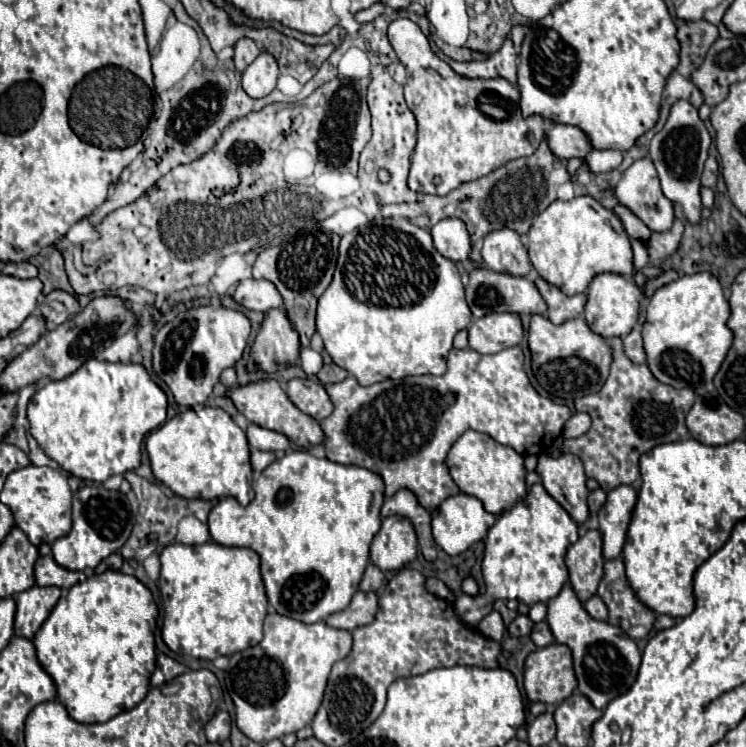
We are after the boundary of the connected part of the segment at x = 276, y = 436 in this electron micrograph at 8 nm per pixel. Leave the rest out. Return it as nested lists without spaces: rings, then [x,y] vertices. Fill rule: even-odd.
[[[249,424],[249,428],[247,428],[247,440],[249,440],[249,446],[257,448],[257,450],[277,452],[277,450],[287,450],[289,448],[289,440],[287,440],[285,434],[261,428],[257,424]]]

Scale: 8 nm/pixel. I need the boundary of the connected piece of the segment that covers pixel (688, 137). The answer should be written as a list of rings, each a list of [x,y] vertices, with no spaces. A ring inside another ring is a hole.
[[[679,100],[673,104],[671,114],[661,132],[657,132],[649,146],[649,156],[655,164],[659,180],[663,184],[663,194],[675,206],[681,208],[681,220],[689,224],[701,224],[701,174],[703,164],[709,156],[711,136],[697,114],[697,108],[687,100]]]

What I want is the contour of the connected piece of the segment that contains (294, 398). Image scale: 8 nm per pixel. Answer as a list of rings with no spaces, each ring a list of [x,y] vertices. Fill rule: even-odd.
[[[291,380],[287,384],[287,394],[291,398],[291,402],[305,414],[309,414],[315,420],[325,420],[331,412],[333,412],[333,402],[327,394],[327,390],[315,382],[315,380]]]

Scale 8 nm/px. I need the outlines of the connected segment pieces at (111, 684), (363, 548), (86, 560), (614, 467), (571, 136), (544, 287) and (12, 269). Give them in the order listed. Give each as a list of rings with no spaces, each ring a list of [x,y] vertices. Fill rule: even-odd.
[[[117,570],[95,574],[83,584],[75,584],[61,596],[61,600],[33,638],[33,644],[39,664],[53,678],[57,696],[75,722],[107,722],[117,714],[135,708],[145,698],[149,690],[149,678],[155,670],[155,626],[157,604],[149,588],[145,588],[135,576],[127,576]]]
[[[295,450],[295,452],[287,454],[287,456],[283,456],[281,460],[275,460],[269,468],[265,468],[261,472],[261,476],[257,480],[253,480],[253,492],[255,492],[255,498],[247,506],[241,506],[235,498],[223,498],[213,506],[213,510],[209,512],[209,532],[211,532],[213,542],[217,542],[221,546],[245,546],[245,548],[251,548],[251,550],[255,550],[259,554],[267,600],[275,608],[277,614],[295,618],[295,620],[305,622],[305,624],[315,624],[315,622],[325,620],[327,616],[335,614],[335,612],[347,608],[349,602],[351,602],[351,596],[359,590],[359,582],[361,582],[361,576],[365,572],[365,564],[369,562],[371,540],[373,540],[373,536],[377,534],[377,530],[381,526],[381,516],[379,516],[381,504],[383,504],[383,480],[381,480],[381,476],[367,470],[367,468],[361,468],[361,466],[333,464],[327,458],[315,458],[307,450]]]
[[[95,486],[79,488],[73,496],[73,528],[69,536],[63,536],[53,542],[53,558],[59,566],[67,570],[85,570],[95,568],[109,554],[121,550],[131,534],[131,510],[125,504],[127,498],[121,492],[107,492]]]
[[[609,338],[613,348],[611,374],[603,388],[595,394],[587,394],[575,400],[577,412],[587,412],[593,420],[589,432],[579,438],[563,442],[563,452],[571,452],[583,460],[585,474],[595,478],[599,486],[609,492],[621,484],[641,486],[639,458],[643,452],[657,444],[685,440],[689,430],[685,426],[685,414],[693,406],[691,388],[673,388],[659,382],[647,364],[633,364],[623,350],[621,338]]]
[[[553,124],[551,128],[547,128],[545,140],[553,156],[561,160],[583,158],[587,152],[591,152],[591,144],[585,140],[585,134],[579,128],[567,124]]]
[[[535,278],[535,286],[549,306],[547,316],[553,324],[563,324],[563,322],[583,314],[583,308],[585,308],[585,302],[587,302],[585,294],[567,296],[557,286],[551,286],[549,282],[545,282],[543,278]]]
[[[19,262],[19,264],[7,264],[3,268],[5,274],[9,276],[17,276],[17,278],[37,278],[39,270],[37,266],[33,266],[31,262]]]

